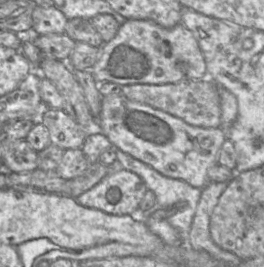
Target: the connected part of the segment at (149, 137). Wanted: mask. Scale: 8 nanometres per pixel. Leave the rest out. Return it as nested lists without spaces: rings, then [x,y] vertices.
[[[123,95],[102,98],[97,130],[109,139],[113,147],[146,163],[166,177],[183,180],[199,189],[210,183],[209,170],[218,164],[218,154],[227,140],[226,132],[220,127],[190,125],[178,117],[131,101]]]

